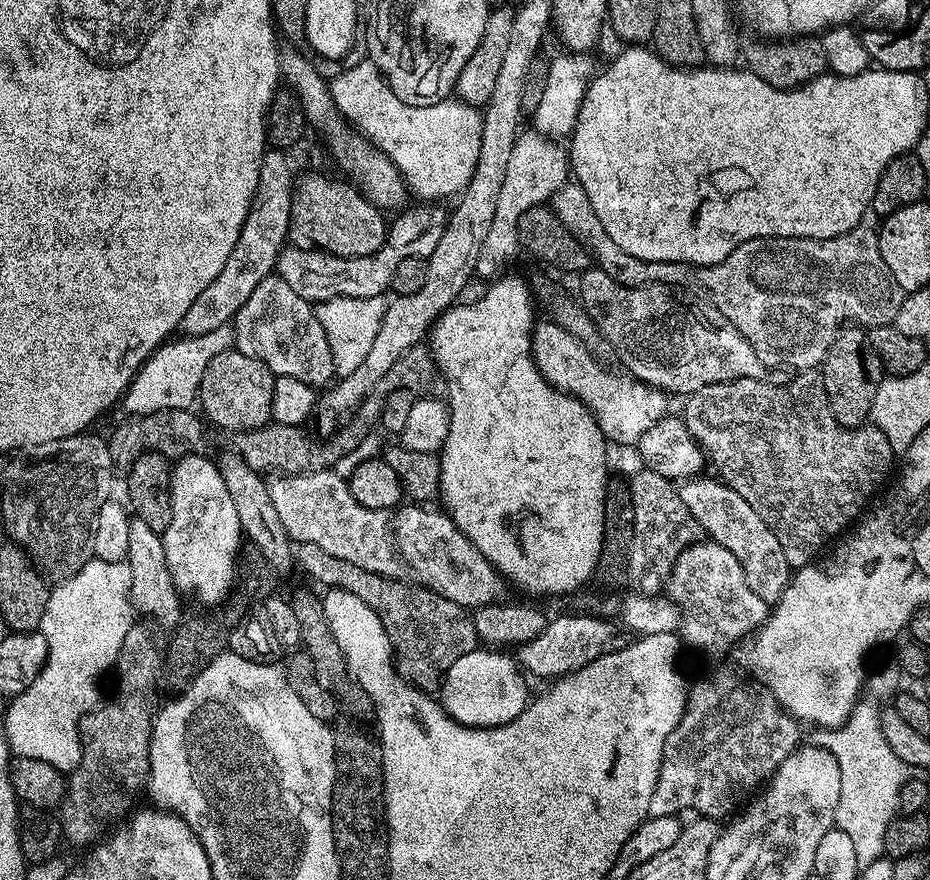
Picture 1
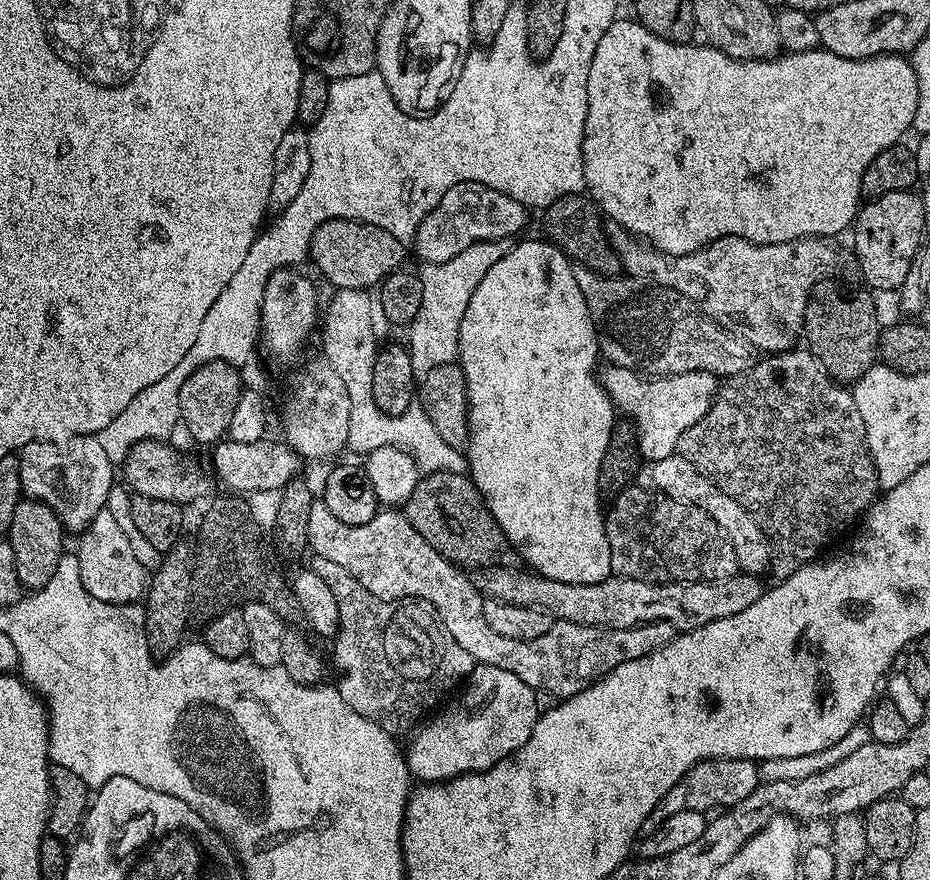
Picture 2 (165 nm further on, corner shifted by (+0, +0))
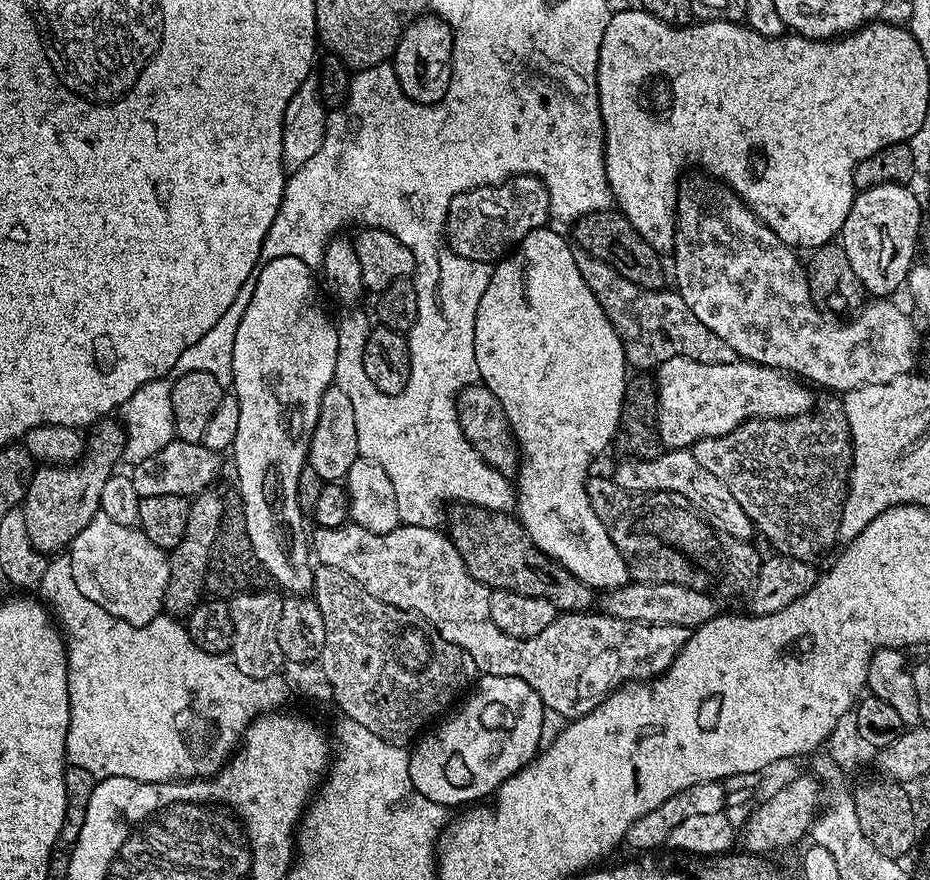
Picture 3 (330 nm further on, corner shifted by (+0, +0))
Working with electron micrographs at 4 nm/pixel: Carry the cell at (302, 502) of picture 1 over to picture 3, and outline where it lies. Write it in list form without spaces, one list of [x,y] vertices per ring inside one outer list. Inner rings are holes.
[[[347,523],[343,528],[322,528],[317,527],[310,536],[310,552],[319,563],[326,566],[334,566],[334,570],[342,570],[342,574],[346,574],[350,578],[354,578],[354,582],[358,582],[358,586],[362,586],[362,590],[366,590],[366,594],[374,594],[374,598],[378,598],[382,602],[386,602],[390,606],[398,606],[407,612],[416,612],[424,617],[433,628],[439,632],[440,637],[446,642],[450,642],[454,646],[458,646],[462,650],[466,650],[466,654],[470,654],[470,658],[474,658],[474,666],[477,673],[486,676],[505,676],[506,678],[518,678],[522,682],[526,682],[526,686],[530,686],[538,694],[538,698],[544,704],[545,709],[549,712],[557,712],[565,721],[571,722],[577,720],[579,716],[590,714],[590,710],[597,708],[602,701],[607,698],[608,693],[613,691],[617,686],[623,685],[625,682],[639,682],[641,680],[651,680],[653,676],[660,676],[672,663],[676,655],[682,650],[682,646],[686,646],[690,635],[689,629],[682,626],[666,626],[665,624],[639,624],[638,622],[630,622],[629,620],[615,620],[613,616],[603,614],[585,614],[582,612],[569,612],[567,614],[557,615],[554,622],[550,622],[550,626],[546,626],[546,630],[542,630],[542,634],[534,634],[534,638],[526,638],[519,640],[510,634],[502,634],[498,630],[498,626],[494,626],[494,622],[490,618],[490,590],[482,582],[475,580],[470,574],[470,570],[466,570],[466,562],[462,562],[462,558],[458,554],[458,550],[452,544],[451,539],[443,531],[434,528],[423,528],[422,526],[410,526],[409,524],[401,524],[400,527],[390,530],[384,536],[374,534],[365,528],[359,528],[357,524]]]

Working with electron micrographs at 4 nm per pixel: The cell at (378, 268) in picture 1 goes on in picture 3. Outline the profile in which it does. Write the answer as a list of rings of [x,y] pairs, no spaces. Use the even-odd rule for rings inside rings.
[[[514,176],[502,184],[471,188],[454,197],[444,219],[447,247],[468,260],[496,262],[526,234],[549,223],[548,191],[536,176]]]

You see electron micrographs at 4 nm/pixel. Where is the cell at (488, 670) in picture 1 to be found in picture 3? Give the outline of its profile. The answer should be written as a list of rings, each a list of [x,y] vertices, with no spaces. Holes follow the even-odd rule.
[[[481,675],[475,681],[475,688],[476,692],[467,693],[468,701],[457,712],[449,711],[439,723],[432,726],[437,728],[429,727],[408,752],[412,788],[435,804],[468,806],[473,802],[483,801],[491,797],[502,782],[506,782],[515,772],[536,759],[541,751],[540,735],[546,709],[533,688],[526,686],[526,682],[518,678],[486,675]]]

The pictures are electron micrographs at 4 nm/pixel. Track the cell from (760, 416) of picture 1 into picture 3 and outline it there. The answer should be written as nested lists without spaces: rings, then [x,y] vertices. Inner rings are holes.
[[[839,399],[830,401],[825,408],[817,407],[807,416],[789,416],[786,420],[749,418],[726,434],[702,438],[690,451],[698,466],[714,474],[734,494],[738,506],[752,519],[753,529],[759,535],[761,532],[779,555],[816,562],[832,543],[837,543],[852,466],[852,435]]]

